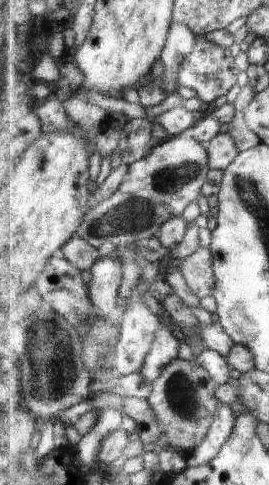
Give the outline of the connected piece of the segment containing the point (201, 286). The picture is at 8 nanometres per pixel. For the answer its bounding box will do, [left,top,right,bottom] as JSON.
[180,248,217,300]

